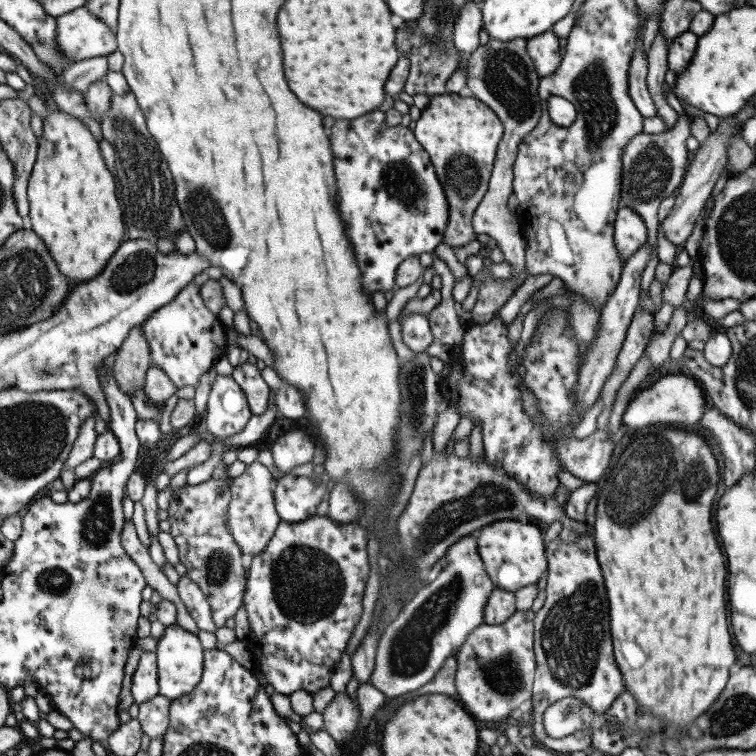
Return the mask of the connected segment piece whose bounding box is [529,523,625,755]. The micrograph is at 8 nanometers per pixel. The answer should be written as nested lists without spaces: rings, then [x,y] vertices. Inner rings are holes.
[[[585,525],[587,535],[582,535],[575,543],[568,545],[555,536],[544,546],[547,561],[545,600],[532,620],[532,649],[536,665],[529,704],[532,706],[532,736],[543,746],[556,752],[584,751],[589,755],[592,751],[589,727],[561,738],[551,738],[546,735],[542,726],[544,710],[561,698],[577,698],[593,712],[603,714],[625,687],[621,672],[611,654],[609,606],[596,559],[592,526]]]

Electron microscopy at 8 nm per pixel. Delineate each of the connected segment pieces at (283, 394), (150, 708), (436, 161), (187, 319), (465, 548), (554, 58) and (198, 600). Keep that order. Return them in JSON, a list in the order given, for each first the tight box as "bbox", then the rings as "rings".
[{"bbox":[260,370,306,421],"rings":[[[261,370],[260,375],[269,390],[275,393],[276,418],[292,421],[306,414],[306,398],[302,392],[299,392],[299,389],[288,385],[275,372],[267,373],[266,370]]]},{"bbox":[136,694,170,739],"rings":[[[159,694],[138,704],[136,719],[142,734],[151,739],[161,738],[168,725],[168,708],[170,700]]]},{"bbox":[412,92,502,247],"rings":[[[445,92],[428,96],[428,103],[420,110],[412,133],[427,152],[446,194],[448,219],[442,242],[451,247],[463,246],[475,239],[472,214],[486,191],[496,146],[502,138],[502,124],[495,113],[475,97]]]},{"bbox":[141,284,226,387],"rings":[[[189,284],[181,289],[171,303],[157,308],[141,325],[143,337],[149,347],[150,366],[162,369],[165,376],[176,386],[195,387],[203,372],[213,367],[217,357],[225,354],[226,335],[224,326],[203,305],[199,288]]]},{"bbox":[369,529,495,700],"rings":[[[475,529],[459,537],[442,556],[446,562],[435,580],[417,589],[377,641],[369,682],[388,700],[413,692],[430,682],[443,661],[465,637],[483,623],[483,607],[495,584],[485,573],[476,549]]]},{"bbox":[526,30,558,78],"rings":[[[551,30],[540,32],[526,39],[526,51],[539,78],[551,74],[558,65],[557,37]]]},{"bbox":[175,575,216,634],"rings":[[[184,575],[178,578],[175,588],[180,601],[195,621],[198,630],[211,631],[214,634],[216,626],[211,620],[211,609],[197,584]]]}]

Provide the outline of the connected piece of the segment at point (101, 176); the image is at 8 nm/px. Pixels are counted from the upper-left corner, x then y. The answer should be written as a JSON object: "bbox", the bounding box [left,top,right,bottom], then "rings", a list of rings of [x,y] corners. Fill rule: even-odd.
{"bbox":[26,104,123,286],"rings":[[[48,104],[42,121],[43,135],[38,140],[36,157],[26,184],[28,200],[28,227],[41,238],[47,252],[55,261],[57,270],[64,274],[71,286],[97,276],[117,250],[123,238],[121,209],[117,206],[114,176],[105,167],[94,136],[74,116]]]}

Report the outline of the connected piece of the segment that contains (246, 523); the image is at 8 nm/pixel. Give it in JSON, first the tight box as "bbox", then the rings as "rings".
{"bbox":[226,460,281,556],"rings":[[[255,460],[247,464],[239,476],[230,479],[228,484],[230,499],[226,508],[226,523],[234,543],[242,554],[249,554],[249,556],[259,554],[281,521],[276,513],[272,491],[269,487],[271,479],[269,470]]]}

